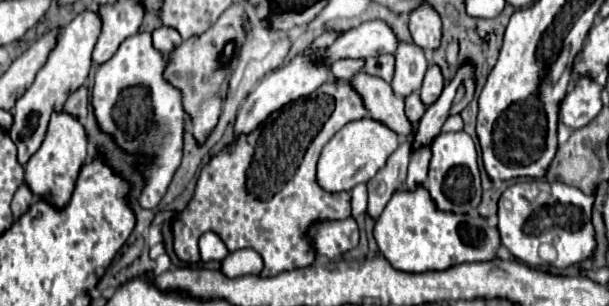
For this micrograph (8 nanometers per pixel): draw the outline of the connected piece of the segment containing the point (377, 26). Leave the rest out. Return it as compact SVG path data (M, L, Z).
M368 21L342 33L330 47L318 53L318 61L334 63L336 59L368 59L380 53L394 53L396 47L396 35L384 21Z

